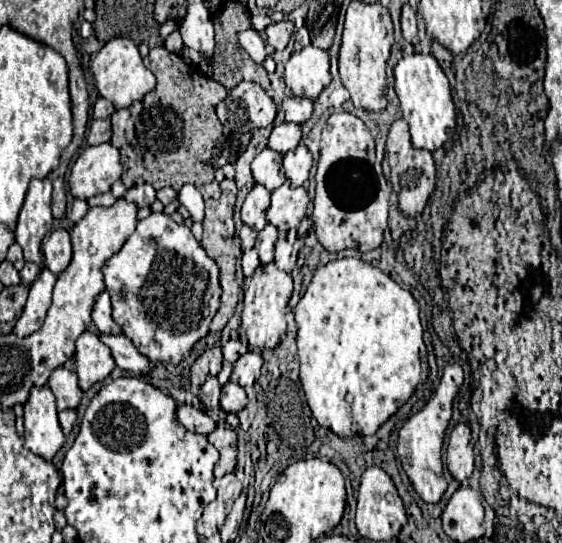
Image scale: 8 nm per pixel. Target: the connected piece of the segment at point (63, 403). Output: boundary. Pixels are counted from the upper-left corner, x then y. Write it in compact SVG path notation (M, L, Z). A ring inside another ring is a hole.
M57 367L49 377L49 389L57 397L57 411L77 409L83 397L83 391L77 383L77 373L67 367Z

